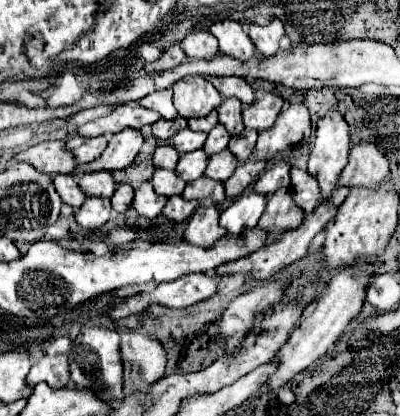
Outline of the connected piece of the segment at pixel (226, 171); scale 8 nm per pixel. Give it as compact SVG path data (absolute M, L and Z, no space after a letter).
M225 149L225 151L221 151L209 159L209 165L205 169L205 177L225 183L233 175L235 167L237 167L237 159L233 157L231 151Z

